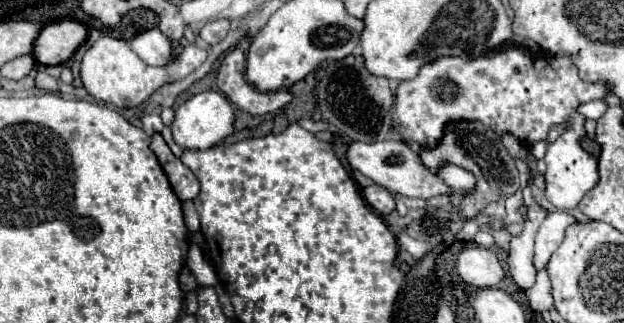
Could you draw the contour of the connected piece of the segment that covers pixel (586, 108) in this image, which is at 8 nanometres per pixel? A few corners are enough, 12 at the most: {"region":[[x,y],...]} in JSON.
{"region":[[603,100],[577,106],[585,118],[599,120],[607,110]]}

